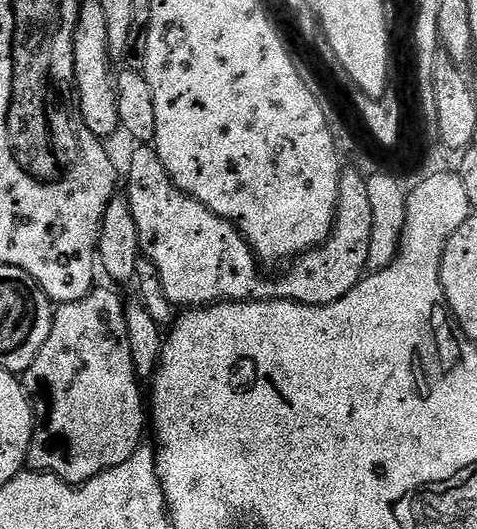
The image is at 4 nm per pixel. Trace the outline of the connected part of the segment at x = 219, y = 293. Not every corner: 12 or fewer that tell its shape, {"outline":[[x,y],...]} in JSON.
{"outline":[[138,147],[124,193],[176,307],[336,303],[367,272],[372,203],[345,170],[334,231],[279,281]]}

